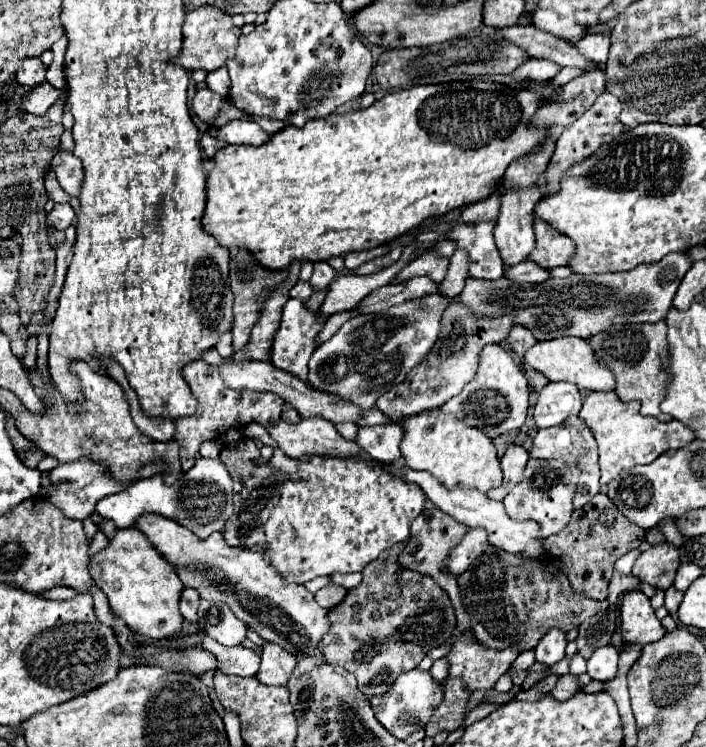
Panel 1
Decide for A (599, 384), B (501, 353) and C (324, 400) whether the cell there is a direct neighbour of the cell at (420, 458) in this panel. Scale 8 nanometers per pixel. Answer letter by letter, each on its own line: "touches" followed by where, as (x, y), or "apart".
A: apart
B: touches (466, 423)
C: apart

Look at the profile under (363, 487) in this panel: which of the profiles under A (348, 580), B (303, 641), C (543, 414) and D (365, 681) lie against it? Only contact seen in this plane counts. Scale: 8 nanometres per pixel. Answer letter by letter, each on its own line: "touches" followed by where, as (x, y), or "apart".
A: touches (346, 573)
B: touches (282, 576)
C: apart
D: touches (382, 552)

